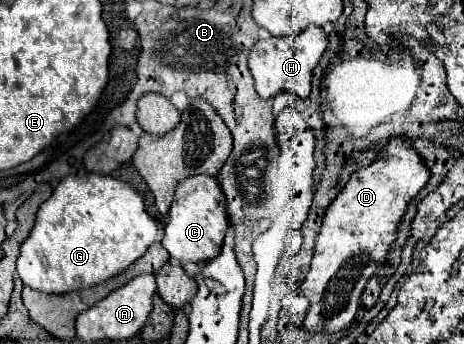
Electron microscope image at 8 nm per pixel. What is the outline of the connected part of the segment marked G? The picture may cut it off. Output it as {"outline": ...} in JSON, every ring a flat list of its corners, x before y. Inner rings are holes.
{"outline":[[92,173,68,175,56,185,52,197,40,205,36,225,30,231,30,237,20,247,18,275,26,287,40,293,60,295,88,289,124,273,148,251,148,247,156,239,156,221,146,213,142,197,128,183,122,183,114,177,98,177]]}

